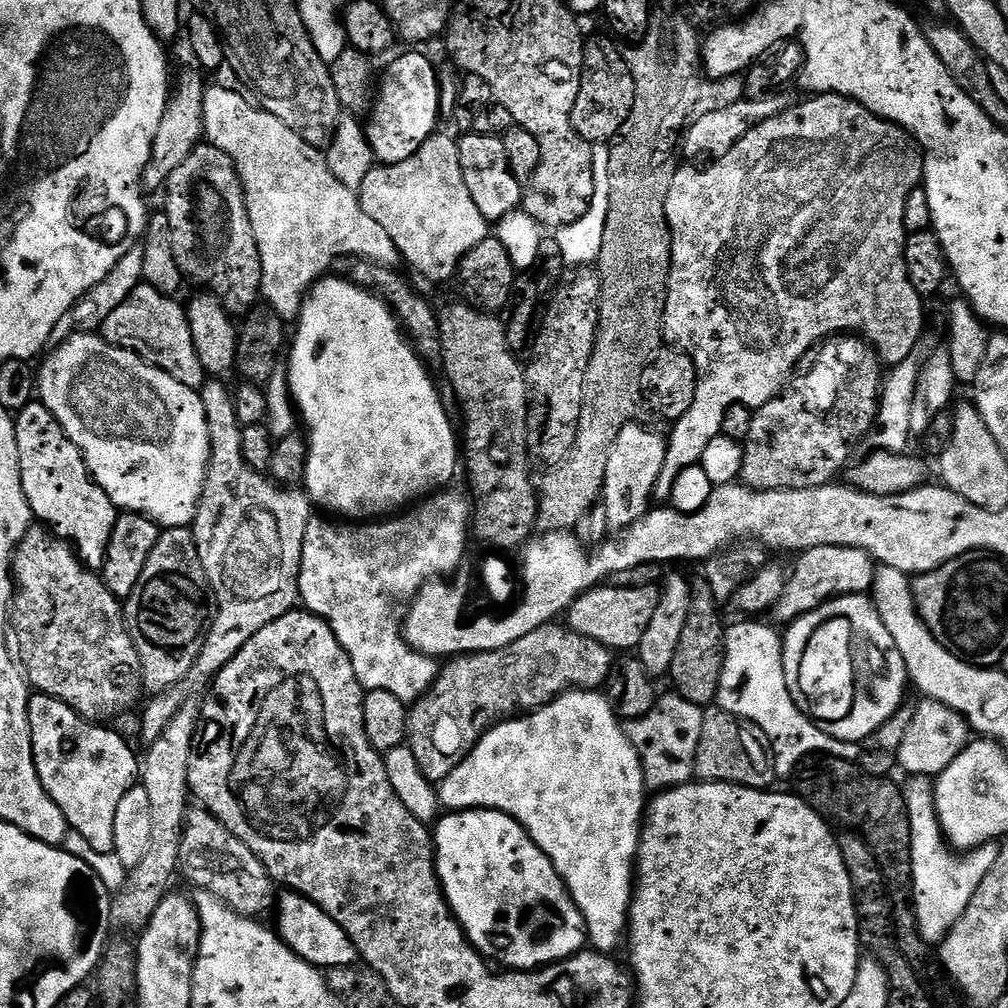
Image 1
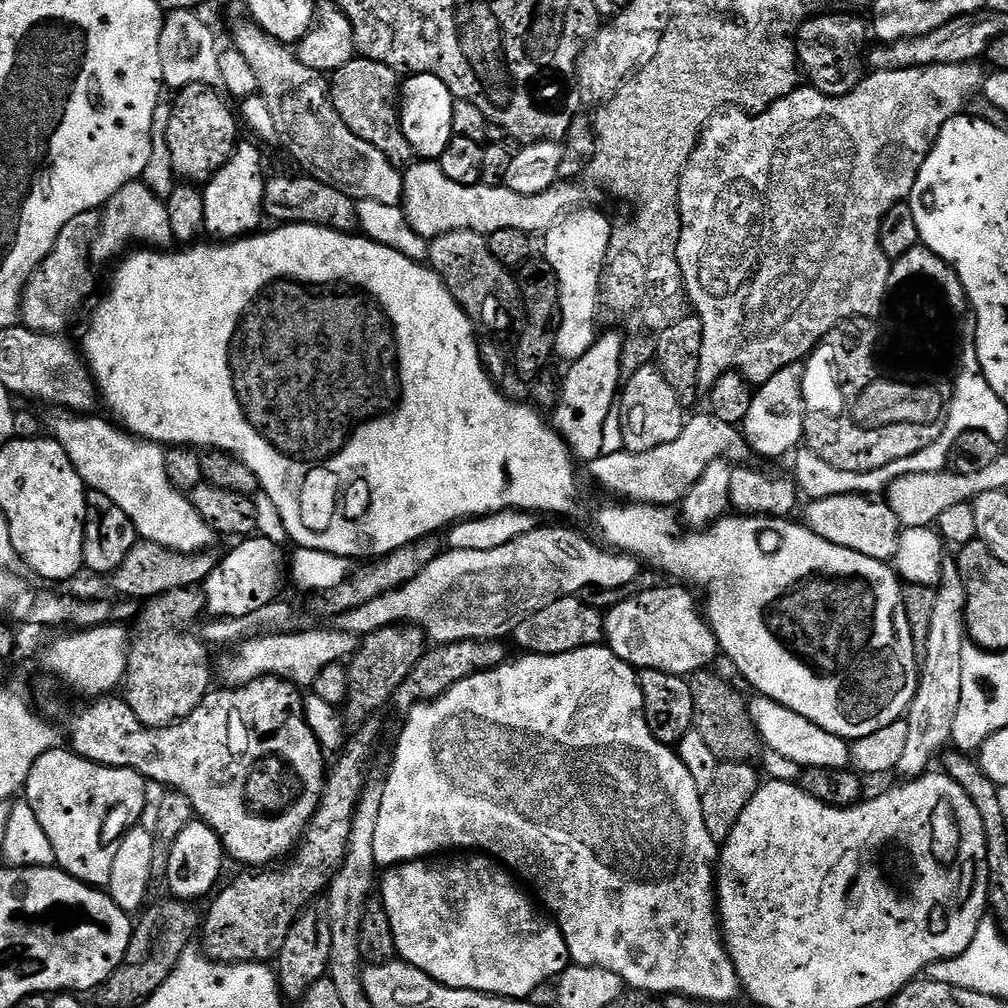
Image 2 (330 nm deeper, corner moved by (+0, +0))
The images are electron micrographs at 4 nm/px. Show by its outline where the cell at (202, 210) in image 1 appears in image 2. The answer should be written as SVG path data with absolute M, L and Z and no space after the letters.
M191 84L179 89L175 96L168 123L168 141L174 170L177 177L185 181L206 182L228 161L237 146L237 113L232 113L231 106L227 104L229 101L208 84Z

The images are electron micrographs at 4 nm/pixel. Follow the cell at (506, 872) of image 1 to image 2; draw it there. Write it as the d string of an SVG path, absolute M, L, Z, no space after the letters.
M460 854L457 856L460 857L452 861L444 860L448 858L409 860L403 864L396 865L394 868L387 869L387 871L379 877L378 896L384 905L386 914L390 918L390 926L394 930L394 942L396 943L399 959L403 960L405 964L409 964L418 970L422 970L426 974L430 974L430 978L434 978L438 982L442 982L451 988L478 990L479 992L489 992L495 996L514 996L517 998L531 997L533 995L531 992L534 991L535 988L542 987L547 980L555 981L564 973L565 968L567 968L570 963L568 947L562 938L560 927L549 919L535 903L532 905L531 902L528 901L529 893L521 887L517 877L513 875L505 865L493 859L491 855Z

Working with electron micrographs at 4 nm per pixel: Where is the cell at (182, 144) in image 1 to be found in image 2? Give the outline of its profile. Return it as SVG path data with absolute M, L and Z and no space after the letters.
M98 210L83 211L62 226L51 254L42 261L37 272L25 281L21 289L20 320L23 327L48 335L63 335L66 332L65 329L94 288L88 252L91 244L99 237L101 219Z

